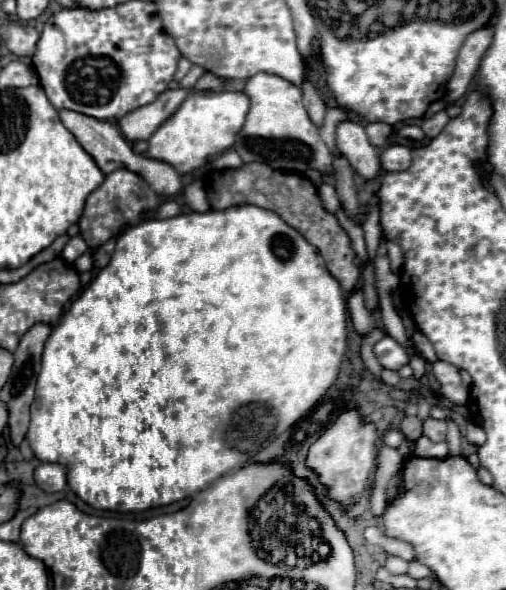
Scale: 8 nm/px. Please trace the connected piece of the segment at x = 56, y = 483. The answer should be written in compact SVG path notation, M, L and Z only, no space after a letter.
M42 463L34 471L34 479L40 489L44 491L62 491L66 487L66 471L60 467L60 463Z

